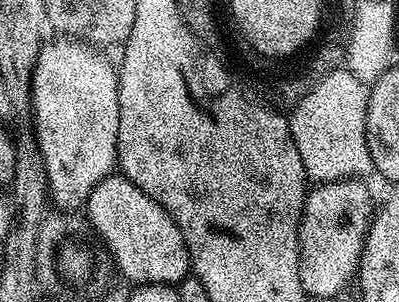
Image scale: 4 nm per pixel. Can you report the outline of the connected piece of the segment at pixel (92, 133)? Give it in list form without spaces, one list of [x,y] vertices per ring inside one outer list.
[[[57,39],[43,43],[30,79],[32,127],[47,157],[60,155],[62,148],[98,148],[98,156],[87,158],[82,177],[51,175],[48,180],[48,196],[53,207],[78,210],[85,205],[99,180],[116,168],[120,130],[118,74],[115,65],[110,65],[97,47],[83,40]]]

